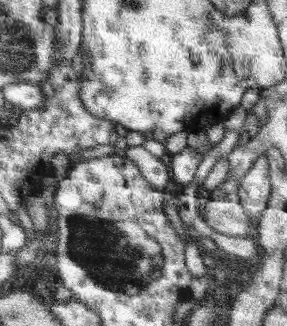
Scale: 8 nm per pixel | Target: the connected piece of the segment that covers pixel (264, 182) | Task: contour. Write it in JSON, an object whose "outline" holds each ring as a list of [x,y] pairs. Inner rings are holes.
{"outline":[[[261,155],[243,175],[239,183],[239,198],[250,213],[251,221],[257,224],[267,208],[271,196],[271,179],[267,157]]]}

